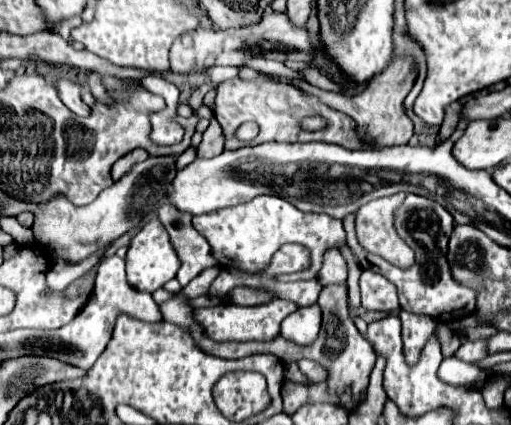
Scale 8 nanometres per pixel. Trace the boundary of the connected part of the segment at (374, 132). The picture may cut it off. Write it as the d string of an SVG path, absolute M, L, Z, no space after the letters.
M397 58L397 60L391 60L391 64L379 74L375 76L369 84L367 84L367 90L363 90L361 94L355 94L355 96L343 96L343 94L335 94L335 92L327 92L327 90L321 90L305 80L289 79L283 76L263 74L263 72L257 72L253 68L243 68L241 78L259 78L259 76L269 76L282 82L293 84L303 92L307 94L315 94L319 96L319 100L323 100L323 104L351 116L355 120L355 126L357 126L357 134L367 138L369 144L377 144L377 146L395 146L395 144L407 144L409 138L413 136L413 122L407 118L405 114L405 108L403 108L403 100L405 96L409 94L409 90L413 88L413 82L415 82L415 66L413 66L413 60L411 58Z

